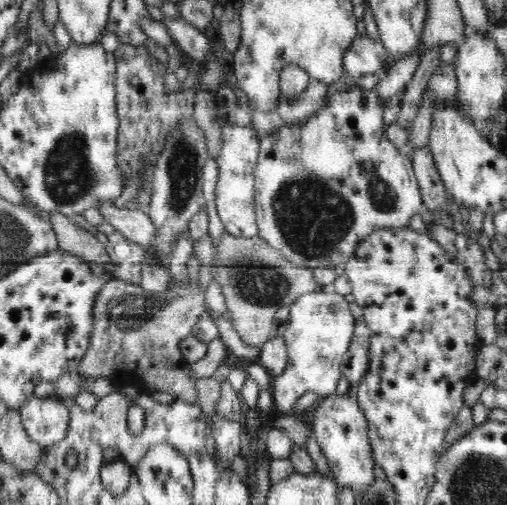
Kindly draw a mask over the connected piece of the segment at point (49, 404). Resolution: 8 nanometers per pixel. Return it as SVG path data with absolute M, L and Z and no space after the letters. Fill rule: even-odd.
M32 397L19 410L22 424L43 450L64 440L69 429L70 407L64 399Z

